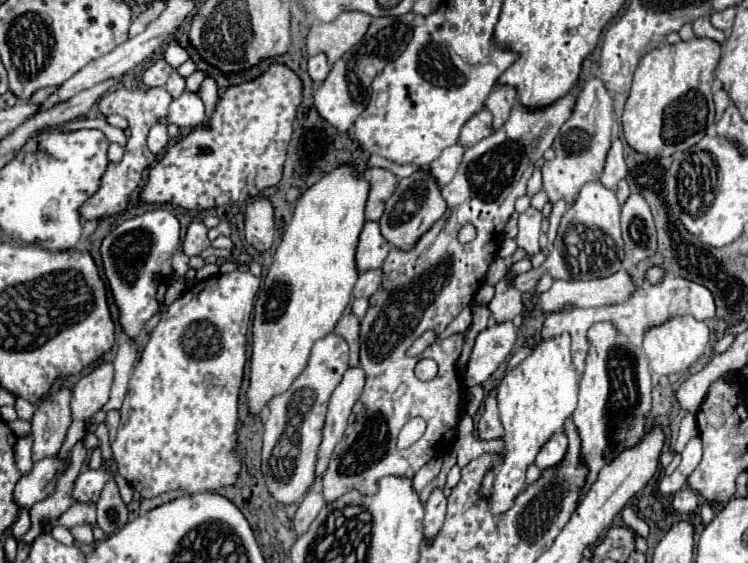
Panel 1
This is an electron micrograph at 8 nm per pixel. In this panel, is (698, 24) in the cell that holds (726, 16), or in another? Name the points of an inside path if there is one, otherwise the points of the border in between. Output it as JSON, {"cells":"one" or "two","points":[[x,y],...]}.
{"cells":"two","points":[[710,16],[711,23],[717,29],[720,29],[721,31],[727,33]]}

